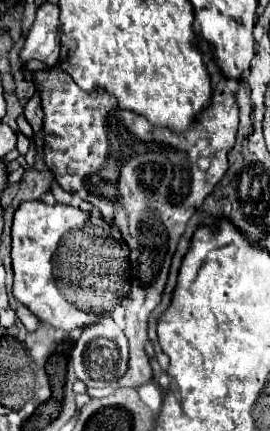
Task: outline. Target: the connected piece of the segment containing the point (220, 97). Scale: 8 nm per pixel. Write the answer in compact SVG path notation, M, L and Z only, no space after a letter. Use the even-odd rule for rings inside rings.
M54 67L50 71L38 71L32 77L34 87L40 91L42 109L44 109L44 161L54 171L56 181L62 189L80 195L84 201L90 201L100 209L100 213L110 219L110 225L116 227L124 241L130 247L130 267L132 267L132 291L126 299L126 319L124 319L124 335L128 337L130 361L128 371L120 377L120 387L142 387L146 383L154 383L150 357L144 351L148 341L146 323L154 307L162 299L162 291L168 281L170 261L176 251L178 239L186 229L188 219L202 205L202 201L212 193L214 185L224 177L228 169L228 153L234 147L234 137L238 129L238 103L234 93L226 87L226 77L220 73L220 85L214 77L214 101L200 113L196 123L182 133L180 137L170 129L154 129L144 117L118 109L114 97L108 93L82 93L78 85L74 85L72 77L62 69ZM208 157L210 167L202 171L198 167L198 159Z

